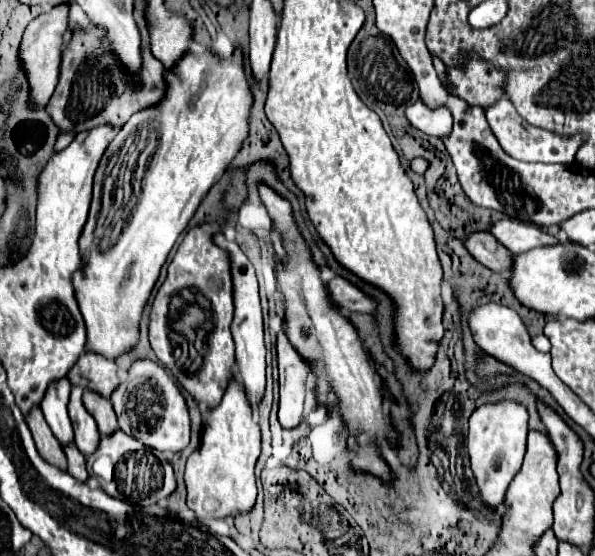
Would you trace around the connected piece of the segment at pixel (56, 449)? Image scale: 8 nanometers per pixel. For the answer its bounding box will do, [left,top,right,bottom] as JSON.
[27,407,67,471]

